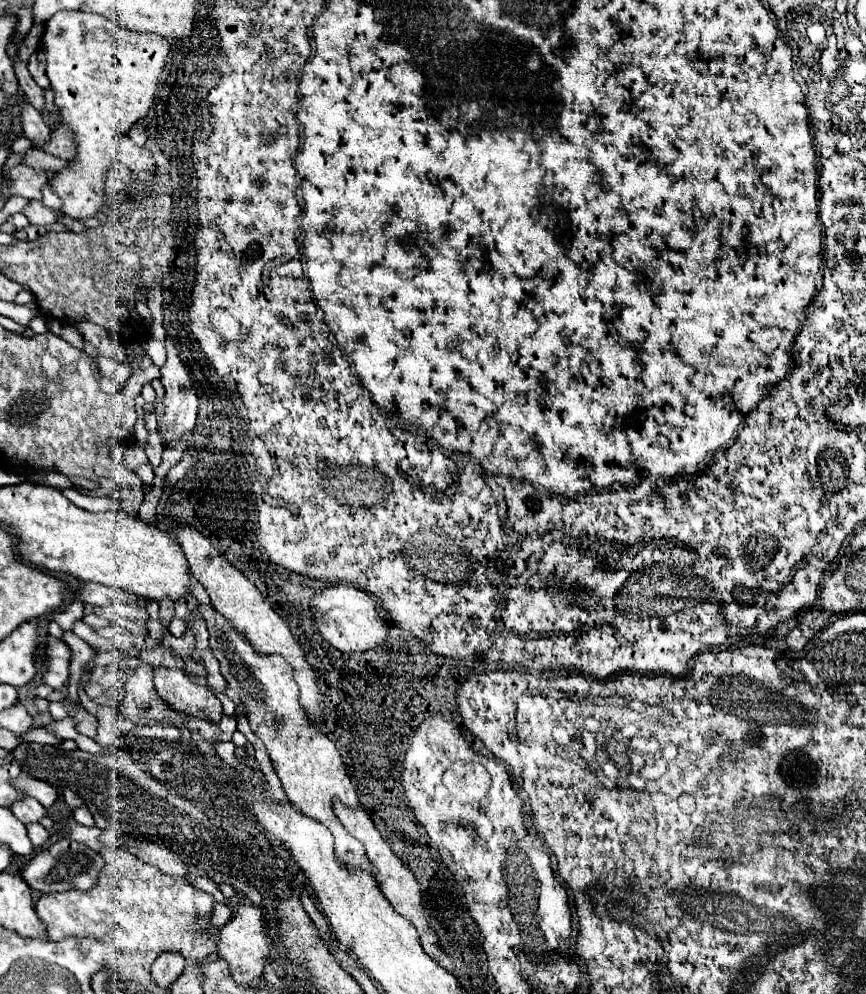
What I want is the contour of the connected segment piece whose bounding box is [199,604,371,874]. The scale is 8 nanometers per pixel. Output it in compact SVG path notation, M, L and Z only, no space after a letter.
M199 604L199 612L203 614L209 630L209 648L213 650L213 656L221 664L221 676L227 680L227 684L241 696L241 702L245 706L245 716L249 718L249 726L255 736L259 736L273 760L275 770L279 772L279 780L283 782L283 790L287 792L289 800L305 812L305 816L311 816L313 820L325 824L333 838L335 838L335 852L337 858L345 864L355 864L371 874L369 860L365 858L361 842L357 842L339 822L339 818L333 812L333 798L339 796L343 804L357 806L359 798L355 794L355 788L343 770L341 754L337 752L335 744L321 736L323 732L315 728L311 716L301 708L299 704L299 688L293 680L293 668L281 658L273 654L259 654L253 650L253 646L221 616L215 612L213 606Z

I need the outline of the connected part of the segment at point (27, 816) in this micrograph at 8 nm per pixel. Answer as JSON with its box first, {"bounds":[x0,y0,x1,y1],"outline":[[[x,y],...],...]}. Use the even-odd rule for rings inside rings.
{"bounds":[9,798,47,824],"outline":[[[25,798],[25,800],[17,800],[17,804],[11,804],[9,810],[23,822],[23,824],[29,824],[29,822],[39,822],[47,810],[33,798]]]}

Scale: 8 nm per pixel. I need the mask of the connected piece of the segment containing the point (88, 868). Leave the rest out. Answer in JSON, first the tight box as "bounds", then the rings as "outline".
{"bounds":[21,838,103,896],"outline":[[[61,838],[49,846],[45,846],[43,850],[35,852],[31,856],[31,860],[23,866],[21,878],[29,884],[29,888],[33,892],[37,892],[39,896],[45,896],[45,894],[67,892],[73,888],[89,890],[95,884],[95,878],[101,872],[101,868],[103,868],[103,858],[97,852],[93,852],[85,844],[73,842],[69,838]]]}

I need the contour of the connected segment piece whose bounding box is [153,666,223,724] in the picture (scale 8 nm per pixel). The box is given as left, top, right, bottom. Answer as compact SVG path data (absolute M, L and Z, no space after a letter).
M153 668L153 684L157 694L171 704L173 710L207 720L219 722L223 716L223 708L213 690L199 686L189 680L185 670L175 668Z

